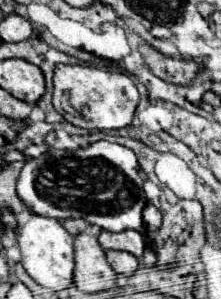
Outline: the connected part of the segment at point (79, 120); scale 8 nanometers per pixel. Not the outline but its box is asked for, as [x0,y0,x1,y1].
[54,65,140,131]

